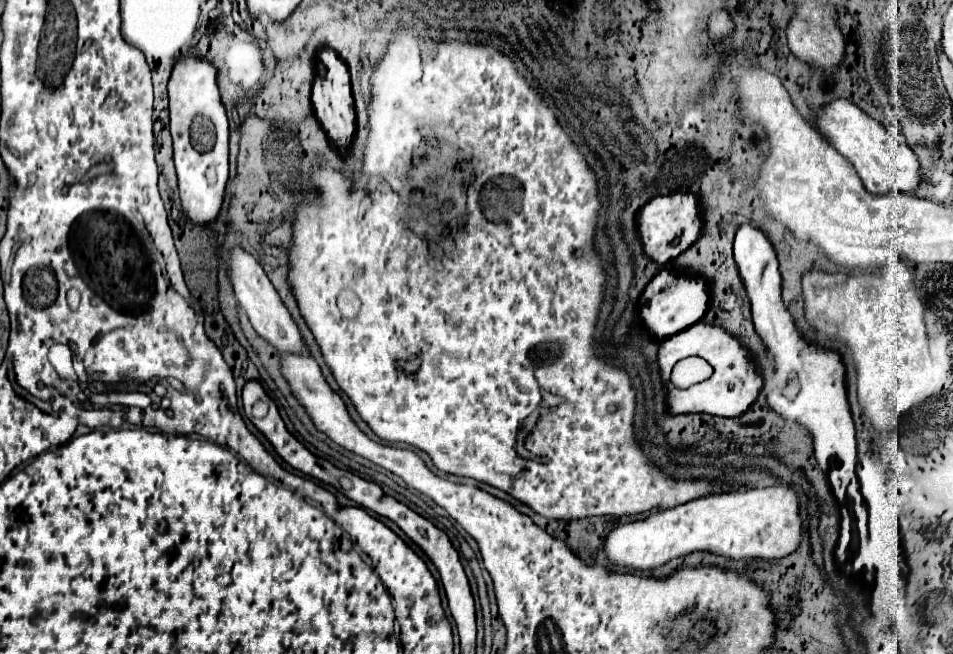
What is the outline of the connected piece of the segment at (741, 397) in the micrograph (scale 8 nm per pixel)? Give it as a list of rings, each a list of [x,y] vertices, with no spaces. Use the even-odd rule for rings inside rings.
[[[704,322],[692,324],[690,328],[668,336],[658,346],[658,370],[660,378],[666,386],[666,410],[672,416],[678,414],[690,414],[690,412],[706,412],[716,416],[740,416],[746,412],[746,408],[756,400],[762,378],[760,372],[756,372],[754,364],[748,364],[748,356],[744,356],[744,348],[740,348],[738,340],[732,340],[730,334],[722,332],[720,326],[710,326]],[[686,356],[700,356],[700,358],[712,358],[714,376],[708,380],[690,386],[688,390],[680,390],[674,384],[670,384],[670,370],[672,366],[686,358]]]

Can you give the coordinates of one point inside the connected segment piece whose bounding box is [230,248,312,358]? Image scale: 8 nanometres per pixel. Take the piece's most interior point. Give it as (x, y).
(270, 318)

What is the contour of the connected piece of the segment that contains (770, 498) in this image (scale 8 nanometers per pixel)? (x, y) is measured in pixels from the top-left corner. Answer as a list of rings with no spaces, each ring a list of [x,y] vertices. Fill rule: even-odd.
[[[754,488],[746,492],[696,498],[686,504],[654,512],[644,520],[620,524],[606,536],[602,552],[610,564],[638,572],[650,572],[696,550],[720,554],[730,560],[772,560],[788,556],[794,548],[798,548],[800,526],[798,498],[792,488]]]

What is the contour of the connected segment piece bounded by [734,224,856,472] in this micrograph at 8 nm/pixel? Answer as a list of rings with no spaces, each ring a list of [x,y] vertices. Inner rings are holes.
[[[744,224],[736,232],[734,260],[752,304],[752,322],[756,334],[760,336],[774,362],[776,388],[772,388],[766,396],[768,406],[778,416],[798,422],[812,434],[814,456],[822,472],[830,472],[834,462],[856,468],[856,432],[846,398],[844,364],[840,356],[836,352],[810,344],[794,328],[794,320],[780,296],[780,270],[776,252],[758,228]]]

